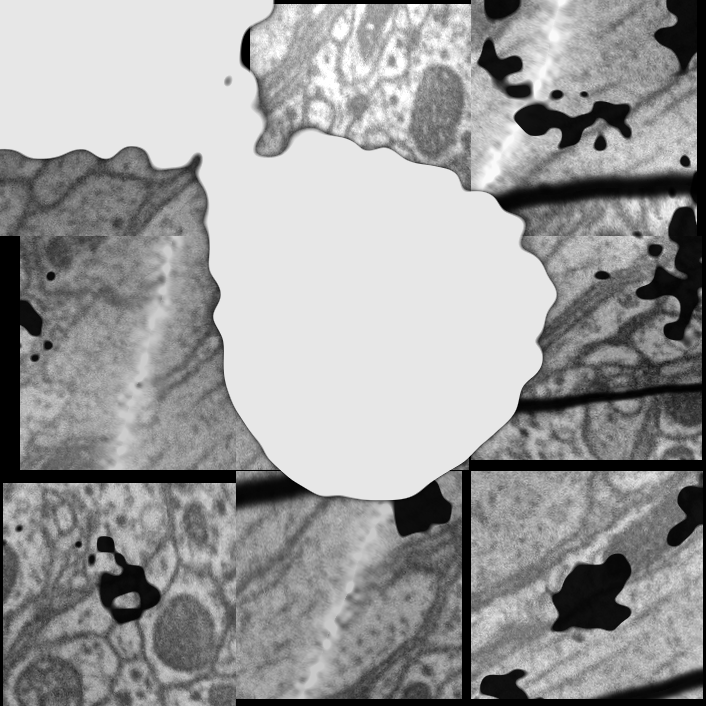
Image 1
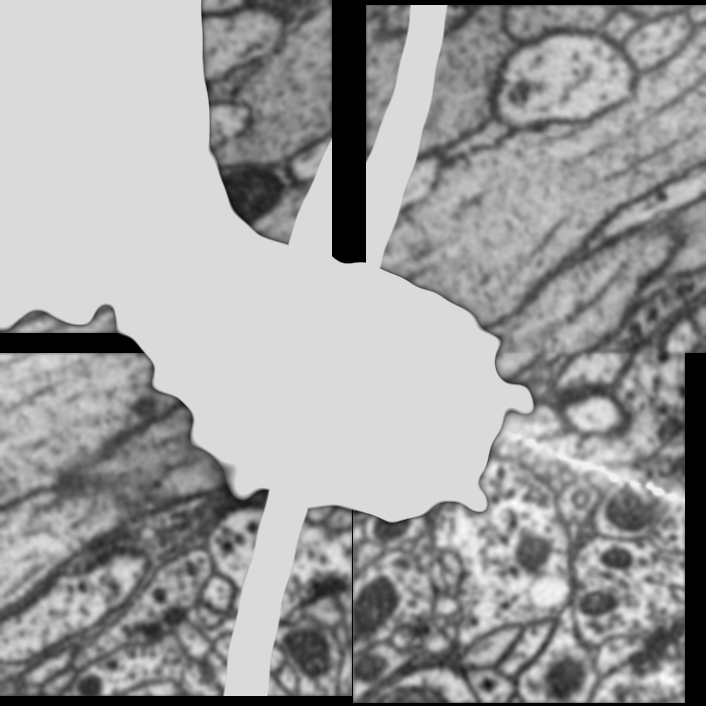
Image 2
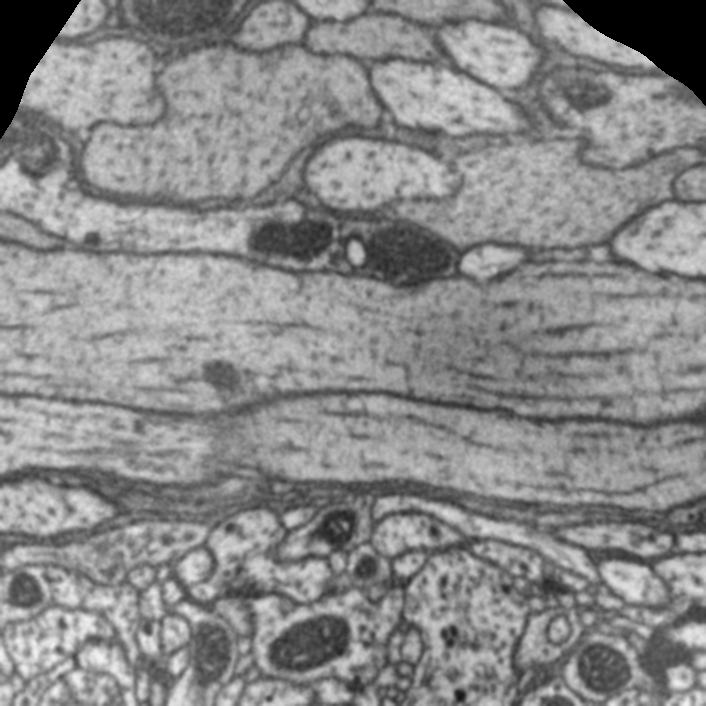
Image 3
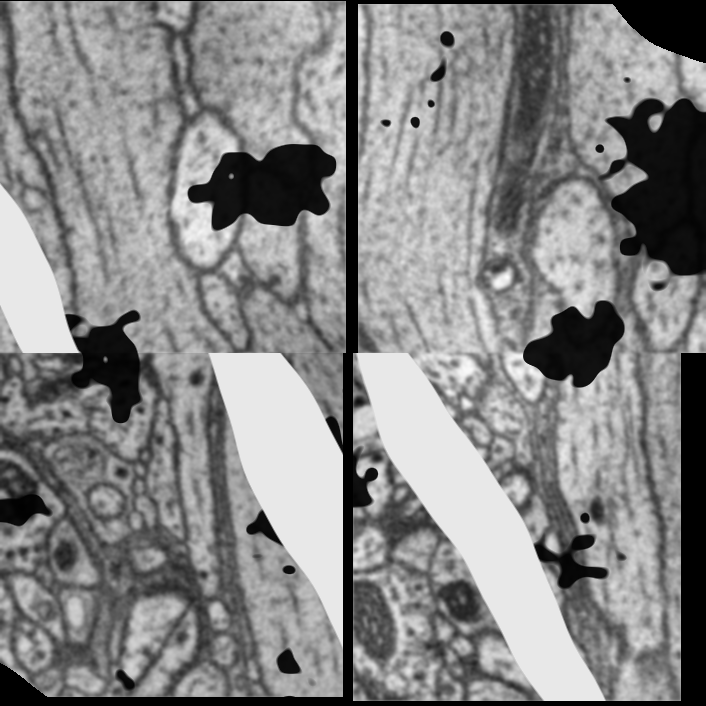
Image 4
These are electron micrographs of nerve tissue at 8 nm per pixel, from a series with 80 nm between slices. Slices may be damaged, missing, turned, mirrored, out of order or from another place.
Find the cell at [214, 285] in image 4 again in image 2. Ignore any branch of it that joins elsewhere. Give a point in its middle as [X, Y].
[653, 43]

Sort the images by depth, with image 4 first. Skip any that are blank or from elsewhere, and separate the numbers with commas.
4, 1, 3, 2

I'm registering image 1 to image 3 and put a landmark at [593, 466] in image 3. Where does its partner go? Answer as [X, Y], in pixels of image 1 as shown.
[551, 265]

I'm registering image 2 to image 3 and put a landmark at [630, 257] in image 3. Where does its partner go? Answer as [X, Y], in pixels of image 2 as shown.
[513, 128]

